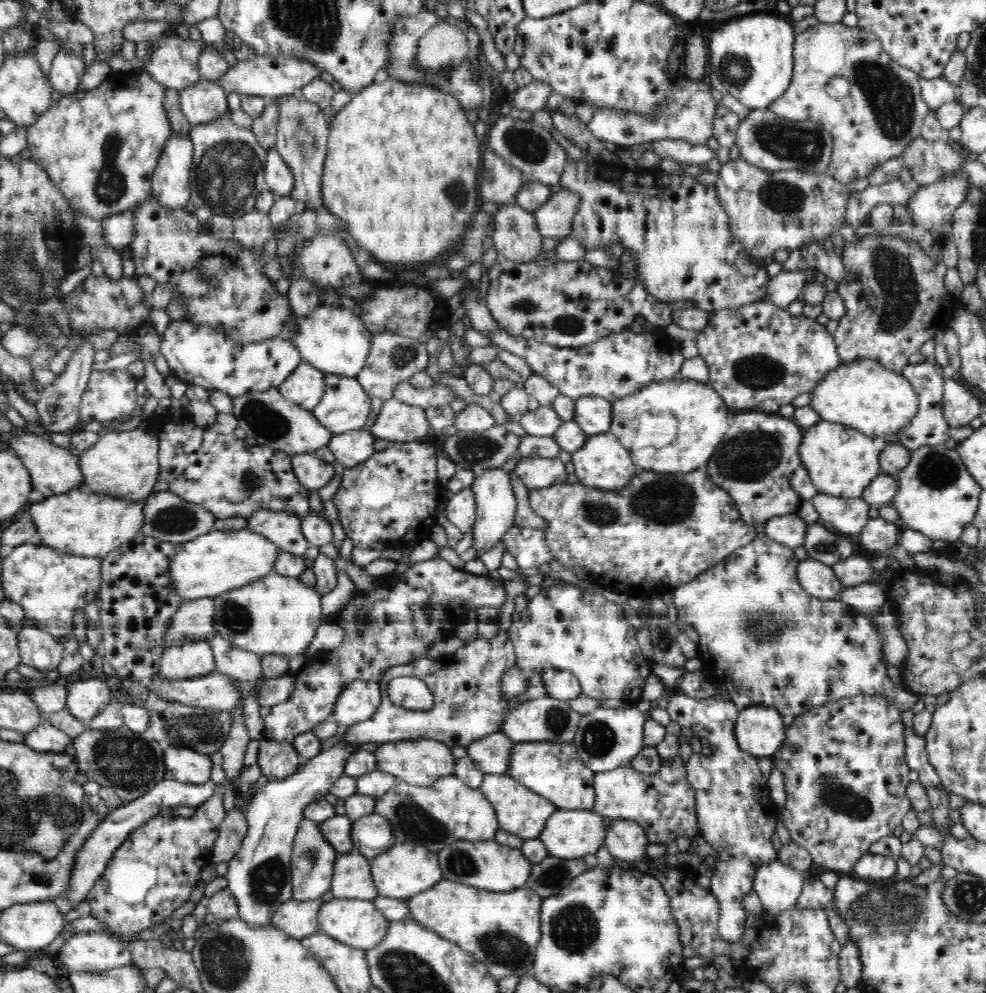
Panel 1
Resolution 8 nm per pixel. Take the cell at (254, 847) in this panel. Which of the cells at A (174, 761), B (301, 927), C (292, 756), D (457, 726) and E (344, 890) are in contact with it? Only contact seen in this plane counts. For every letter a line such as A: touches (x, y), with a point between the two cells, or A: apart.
A: apart
B: touches (277, 910)
C: touches (288, 775)
D: touches (351, 744)
E: apart

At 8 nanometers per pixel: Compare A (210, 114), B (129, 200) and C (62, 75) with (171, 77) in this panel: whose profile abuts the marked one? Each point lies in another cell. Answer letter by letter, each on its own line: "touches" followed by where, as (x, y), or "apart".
A: touches (190, 86)
B: touches (154, 79)
C: apart

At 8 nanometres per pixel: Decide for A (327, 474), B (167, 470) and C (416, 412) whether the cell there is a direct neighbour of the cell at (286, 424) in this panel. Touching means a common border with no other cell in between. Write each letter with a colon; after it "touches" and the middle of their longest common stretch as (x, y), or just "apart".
A: touches (302, 454)
B: touches (274, 448)
C: apart

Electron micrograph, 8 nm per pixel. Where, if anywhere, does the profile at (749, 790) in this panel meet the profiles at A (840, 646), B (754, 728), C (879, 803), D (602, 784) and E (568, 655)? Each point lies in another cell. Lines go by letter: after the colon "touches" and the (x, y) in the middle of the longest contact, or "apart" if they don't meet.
A: touches (734, 704)
B: touches (739, 745)
C: touches (772, 761)
D: touches (695, 807)
E: apart

